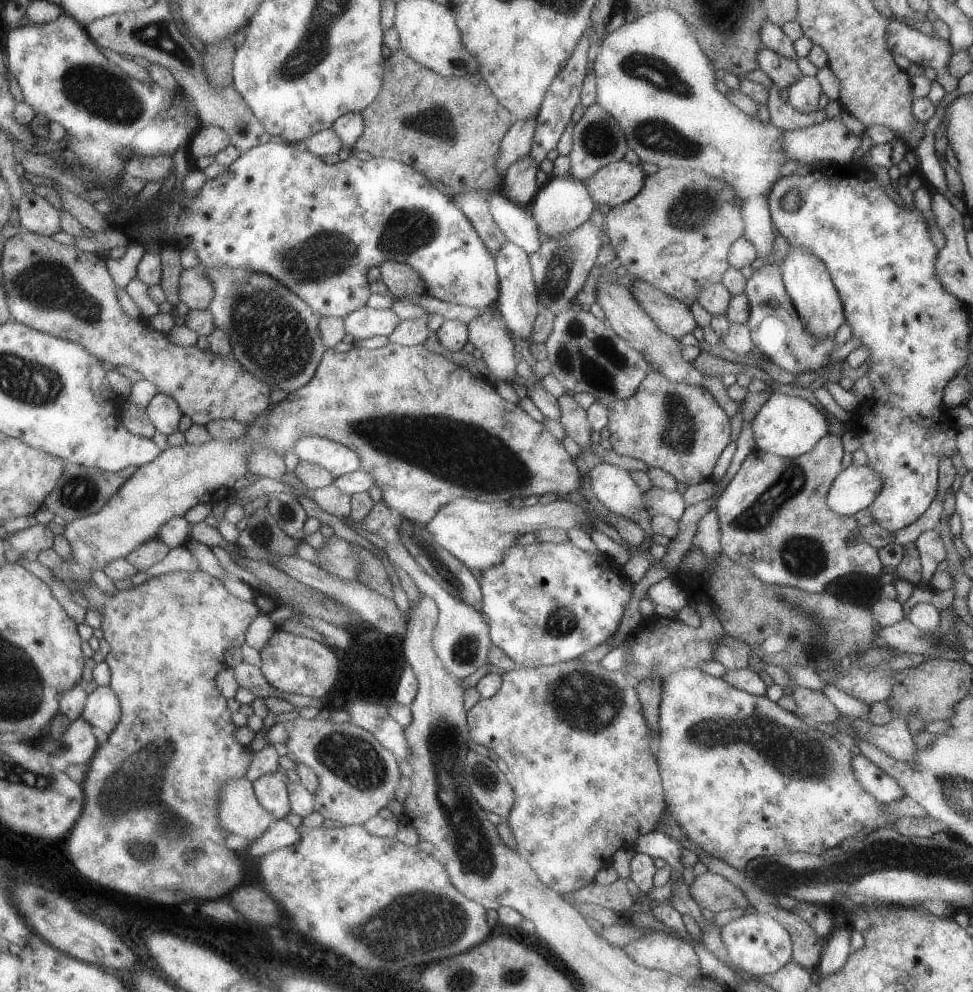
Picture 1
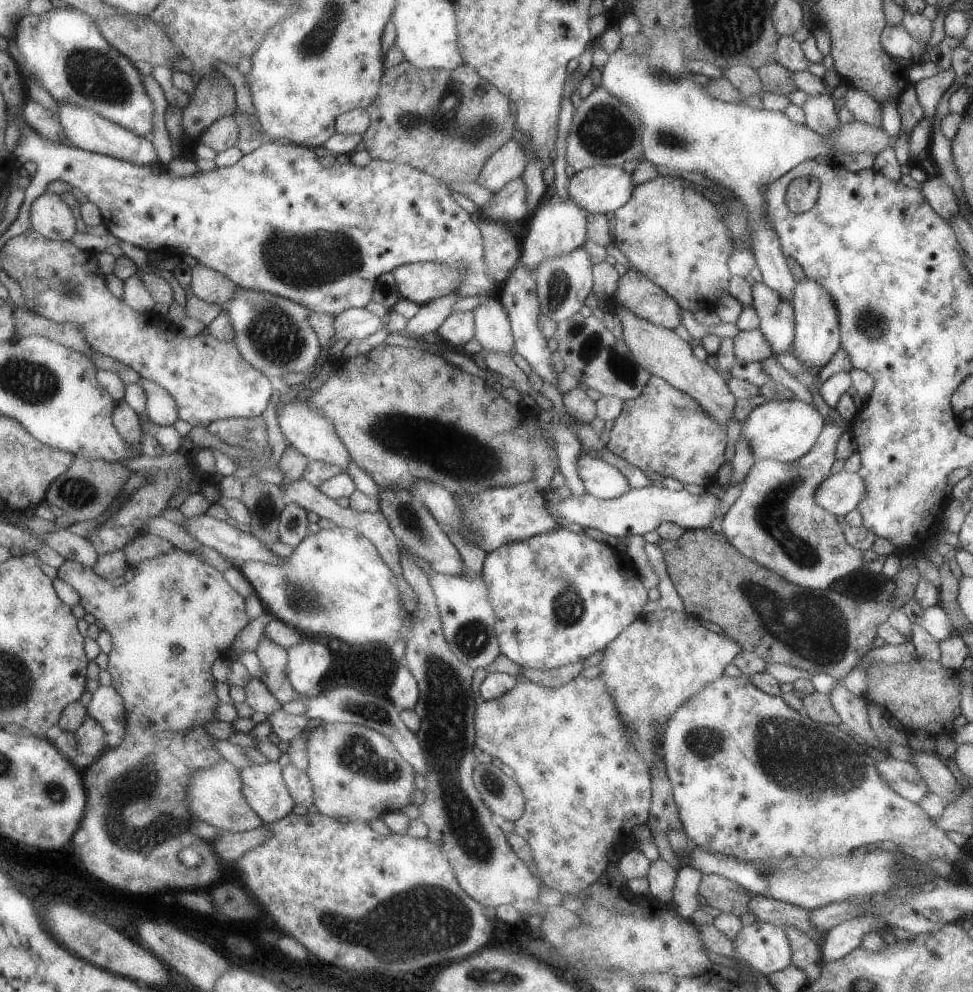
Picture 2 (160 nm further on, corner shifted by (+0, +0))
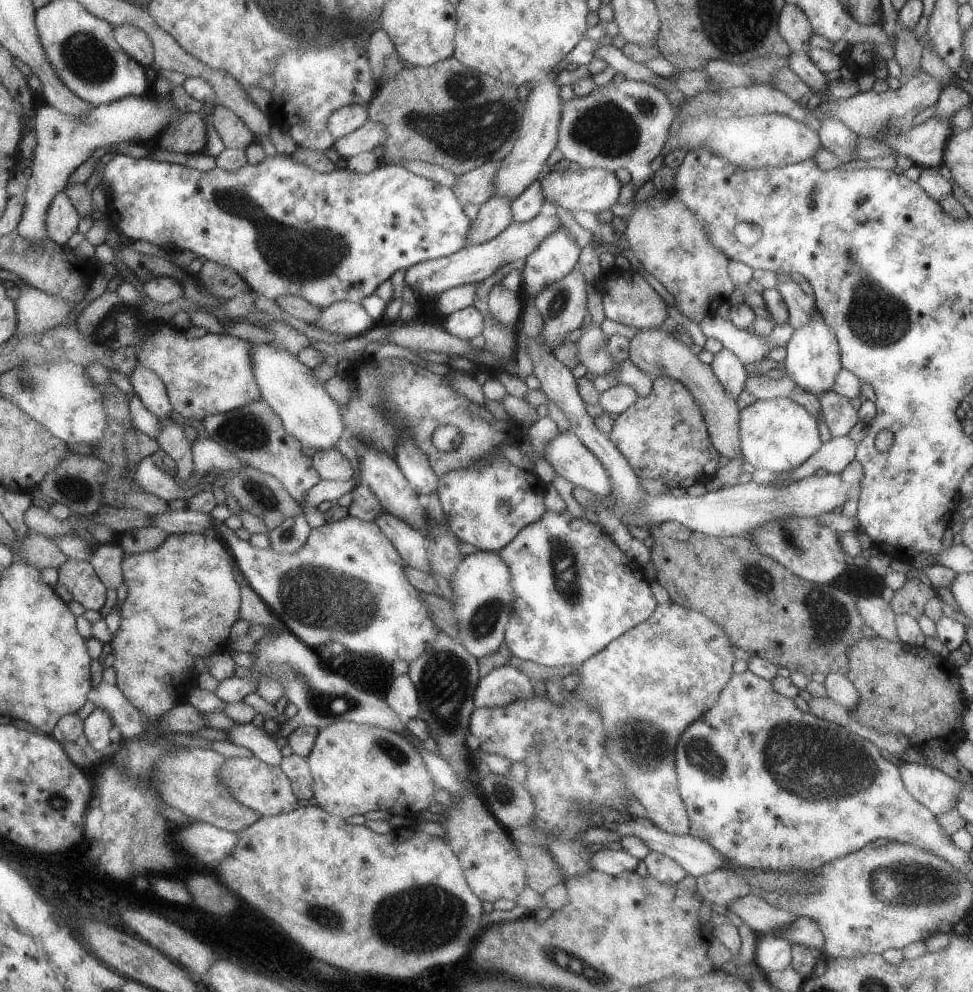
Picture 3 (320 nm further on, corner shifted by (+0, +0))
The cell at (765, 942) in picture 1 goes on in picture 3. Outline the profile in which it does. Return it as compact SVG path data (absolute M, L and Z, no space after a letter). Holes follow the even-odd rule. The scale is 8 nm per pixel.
M761 934L754 960L766 974L770 971L786 970L793 961L791 944L773 934Z

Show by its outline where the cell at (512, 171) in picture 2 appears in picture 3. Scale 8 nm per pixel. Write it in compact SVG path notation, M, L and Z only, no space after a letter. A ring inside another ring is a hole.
M498 161L487 162L456 177L452 190L458 197L460 204L484 204L493 196L493 178L498 170Z

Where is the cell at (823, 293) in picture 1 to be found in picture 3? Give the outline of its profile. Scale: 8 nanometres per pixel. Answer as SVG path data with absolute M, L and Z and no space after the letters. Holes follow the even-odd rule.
M818 310L811 321L795 329L785 348L787 349L787 355L783 360L785 372L796 385L818 398L833 390L836 377L843 369L841 352L836 335L830 330Z

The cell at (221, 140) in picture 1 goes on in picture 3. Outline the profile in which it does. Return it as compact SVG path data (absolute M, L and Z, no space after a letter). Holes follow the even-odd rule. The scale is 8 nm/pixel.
M218 104L212 118L228 149L246 151L258 140L255 130L234 109Z

